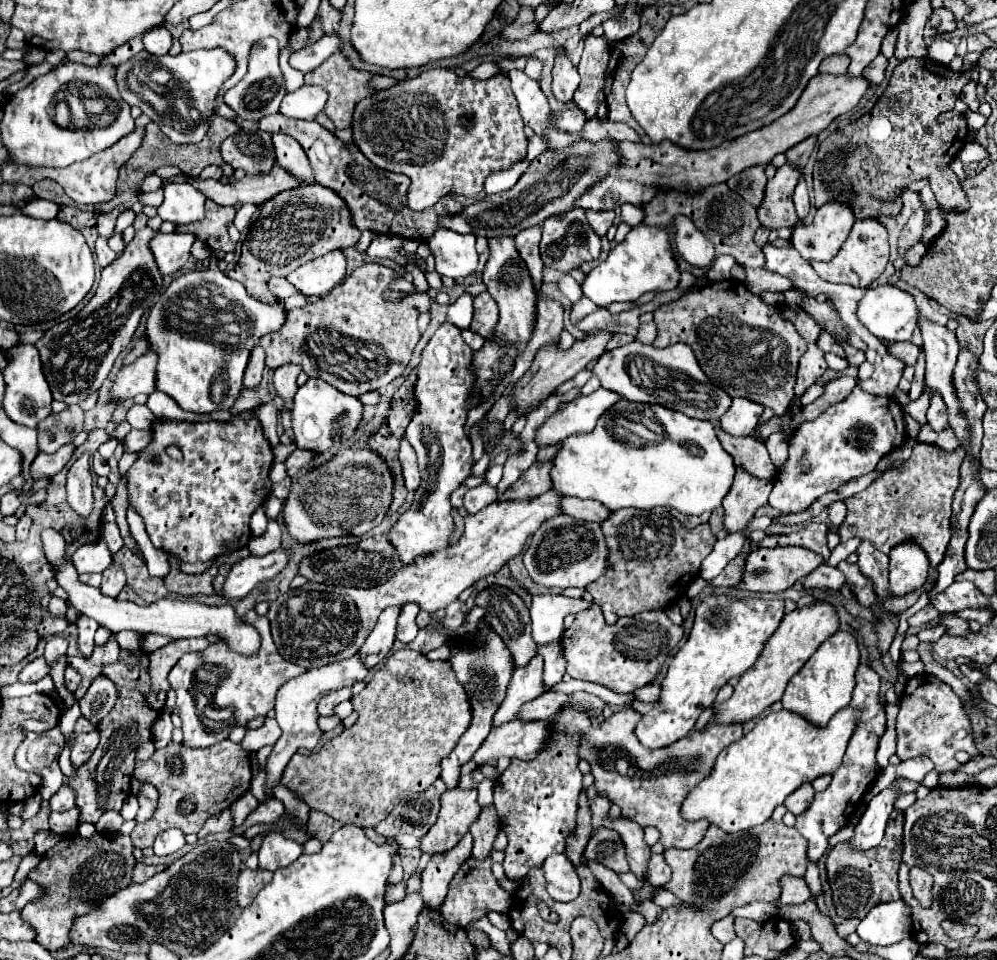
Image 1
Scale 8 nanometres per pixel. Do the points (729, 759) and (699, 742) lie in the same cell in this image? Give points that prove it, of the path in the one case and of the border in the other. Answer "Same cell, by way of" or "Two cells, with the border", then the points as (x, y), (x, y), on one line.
Two cells, with the border (685, 797), (693, 790), (693, 787), (697, 786), (699, 781), (702, 781), (709, 775), (719, 753), (724, 751), (731, 743), (739, 741), (744, 735)

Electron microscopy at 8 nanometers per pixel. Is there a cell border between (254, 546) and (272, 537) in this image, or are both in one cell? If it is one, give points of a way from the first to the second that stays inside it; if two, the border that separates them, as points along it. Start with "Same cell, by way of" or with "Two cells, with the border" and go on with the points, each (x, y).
Same cell, by way of (263, 544)

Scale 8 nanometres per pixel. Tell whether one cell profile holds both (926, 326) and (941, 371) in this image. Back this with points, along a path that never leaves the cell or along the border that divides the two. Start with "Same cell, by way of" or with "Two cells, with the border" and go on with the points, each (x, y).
Same cell, by way of (933, 349)

